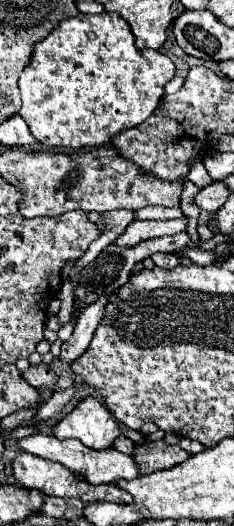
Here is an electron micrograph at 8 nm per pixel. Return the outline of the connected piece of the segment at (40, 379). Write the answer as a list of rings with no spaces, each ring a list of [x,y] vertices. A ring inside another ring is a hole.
[[[39,363],[39,365],[29,365],[29,369],[21,371],[21,375],[25,377],[25,381],[33,387],[41,387],[41,385],[47,385],[51,389],[55,389],[55,383],[57,383],[57,373],[53,369],[47,369],[45,363]]]

